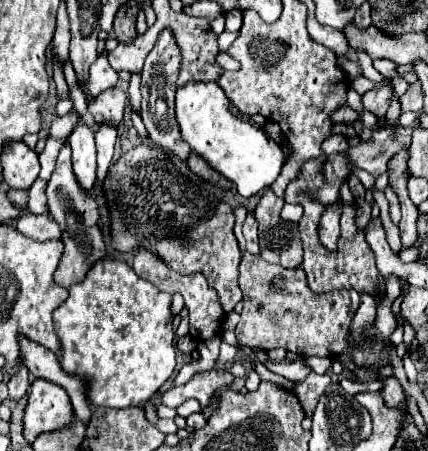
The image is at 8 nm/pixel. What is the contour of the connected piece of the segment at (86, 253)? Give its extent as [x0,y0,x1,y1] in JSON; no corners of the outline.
[48,146,106,288]

